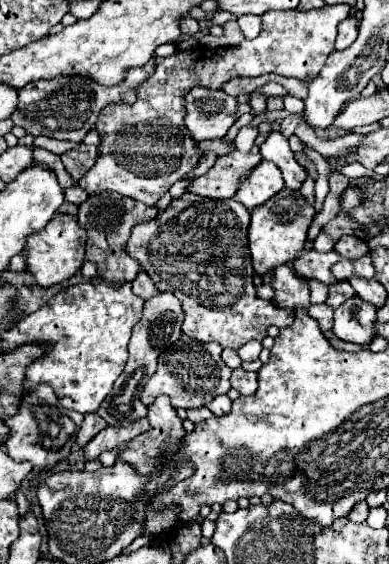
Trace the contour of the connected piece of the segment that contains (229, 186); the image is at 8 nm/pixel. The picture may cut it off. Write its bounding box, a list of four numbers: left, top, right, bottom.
[188,150,262,198]

